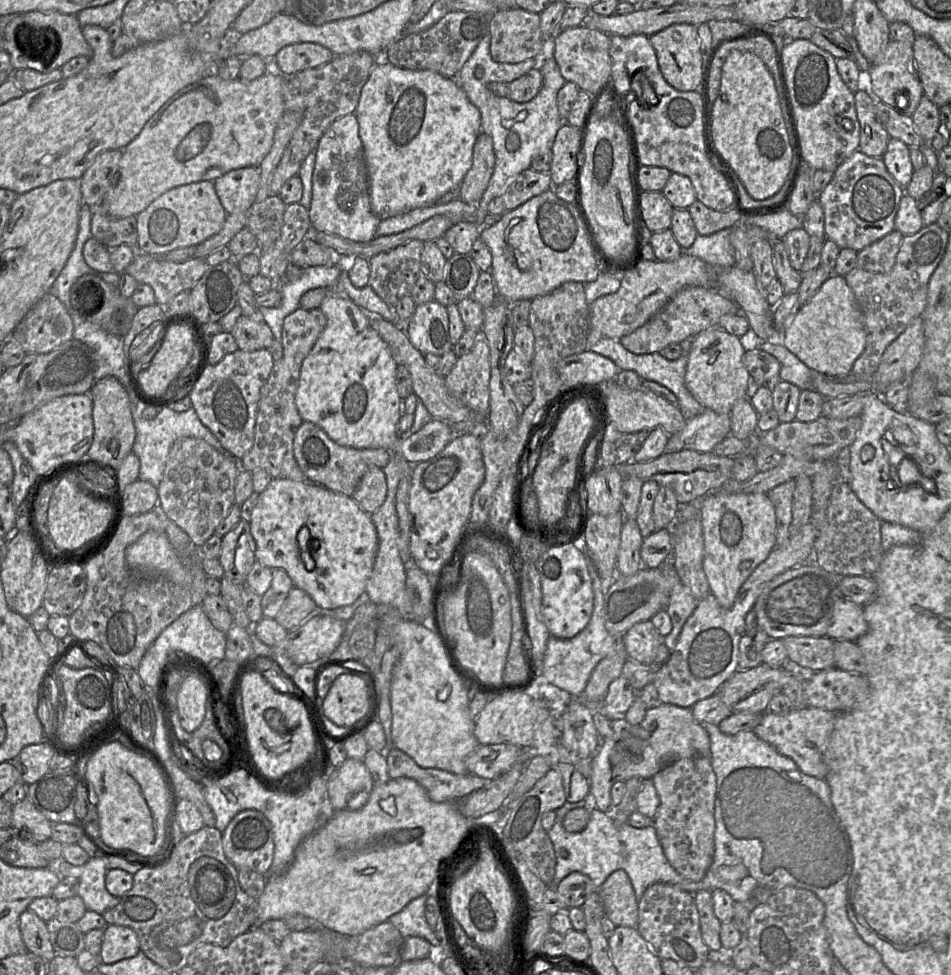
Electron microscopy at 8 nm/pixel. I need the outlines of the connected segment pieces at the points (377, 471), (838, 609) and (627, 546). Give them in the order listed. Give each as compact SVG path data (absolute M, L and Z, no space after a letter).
M370 466L351 497L366 513L373 514L384 503L386 493L387 484L383 468Z
M845 598L836 600L827 637L833 640L857 641L867 629L863 607Z
M626 518L621 530L617 569L621 576L634 575L643 567L640 551L644 538L636 519Z

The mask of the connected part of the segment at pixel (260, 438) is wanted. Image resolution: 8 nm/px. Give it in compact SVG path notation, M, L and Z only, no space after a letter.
M298 307L283 322L281 343L283 356L274 361L268 379L261 388L253 446L240 462L240 469L253 472L266 470L272 478L289 479L301 483L313 483L298 466L293 453L295 432L303 422L295 404L300 369L303 360L309 354L326 325L326 317L319 308L302 309Z

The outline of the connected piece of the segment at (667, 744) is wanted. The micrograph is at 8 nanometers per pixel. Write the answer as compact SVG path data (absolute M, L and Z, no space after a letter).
M658 703L647 709L640 724L631 725L625 719L612 720L611 728L611 736L602 738L597 752L591 758L590 795L594 799L596 808L602 812L610 812L610 792L616 782L625 782L633 777L652 779L656 773L677 760L699 756L709 759L711 757L709 734L704 725L695 720L691 708Z

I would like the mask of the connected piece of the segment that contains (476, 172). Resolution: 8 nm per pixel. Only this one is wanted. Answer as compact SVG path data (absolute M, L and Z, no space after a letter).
M481 132L473 148L473 164L459 186L459 197L469 204L477 204L485 192L495 165L492 138Z

